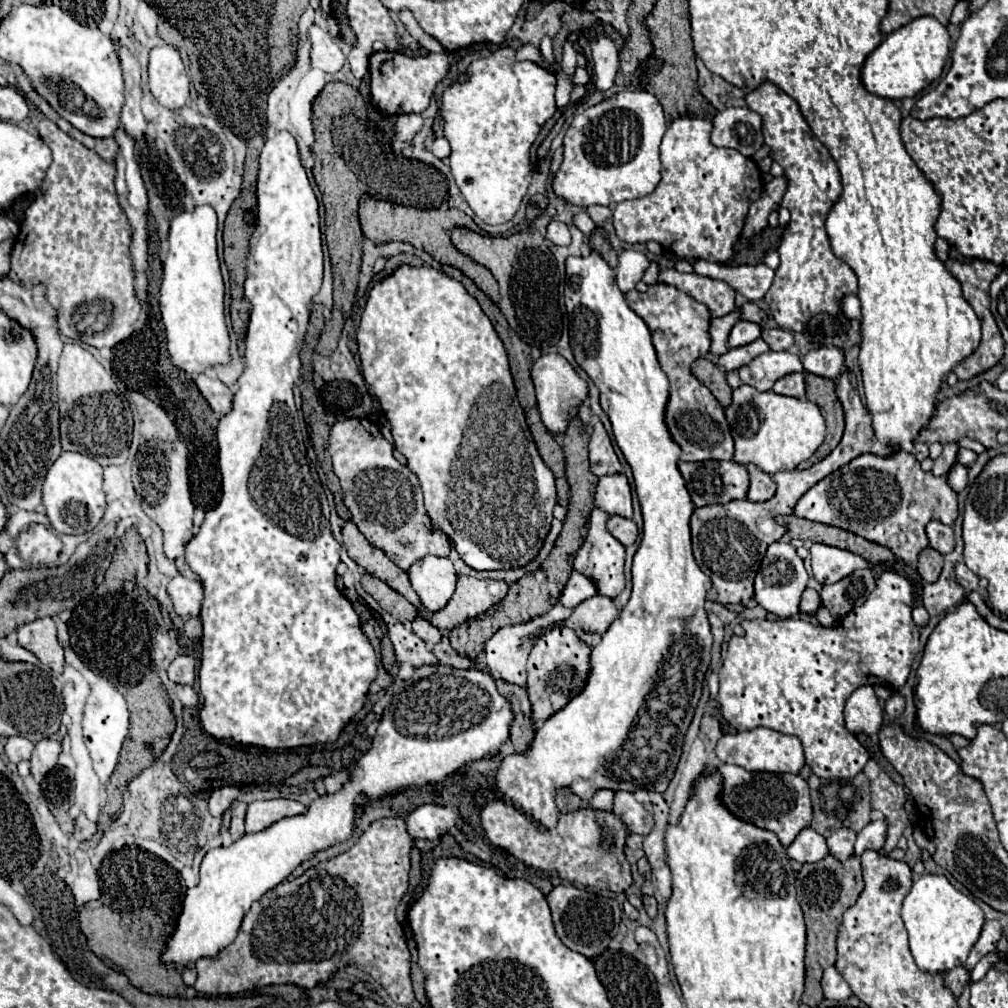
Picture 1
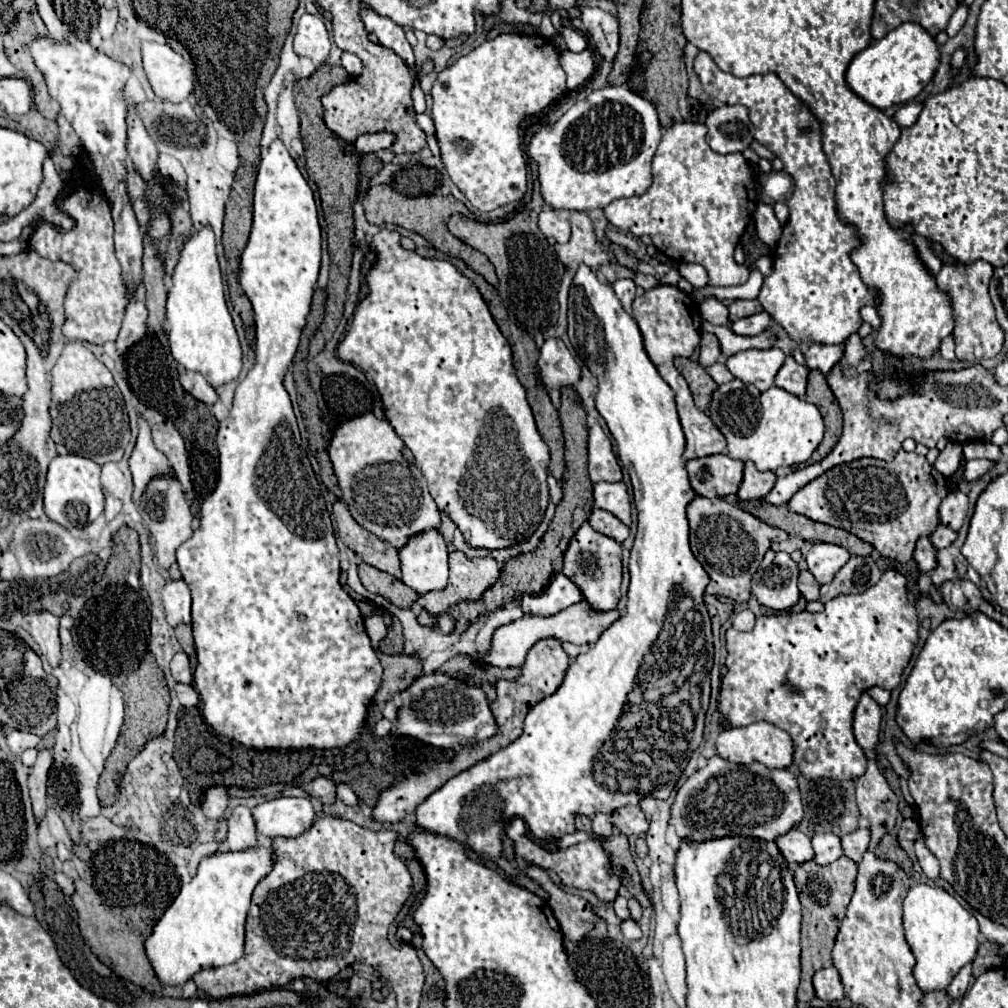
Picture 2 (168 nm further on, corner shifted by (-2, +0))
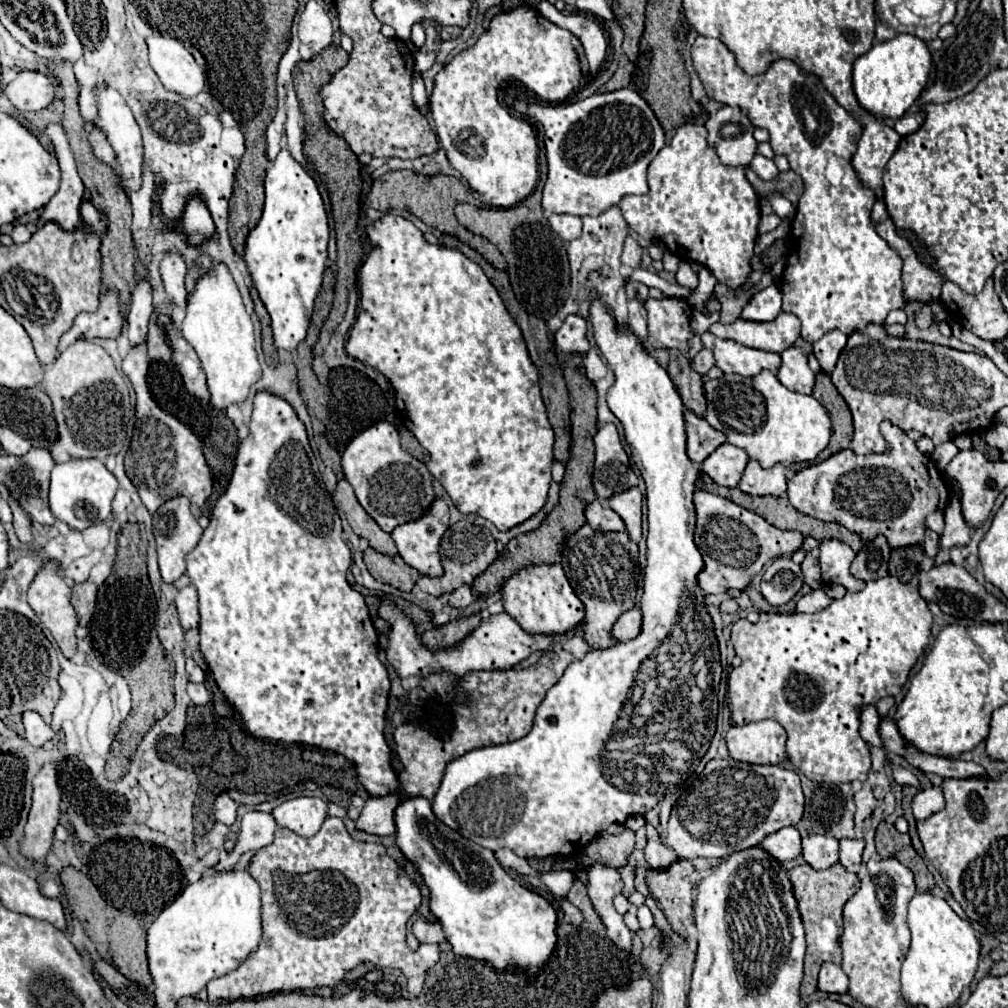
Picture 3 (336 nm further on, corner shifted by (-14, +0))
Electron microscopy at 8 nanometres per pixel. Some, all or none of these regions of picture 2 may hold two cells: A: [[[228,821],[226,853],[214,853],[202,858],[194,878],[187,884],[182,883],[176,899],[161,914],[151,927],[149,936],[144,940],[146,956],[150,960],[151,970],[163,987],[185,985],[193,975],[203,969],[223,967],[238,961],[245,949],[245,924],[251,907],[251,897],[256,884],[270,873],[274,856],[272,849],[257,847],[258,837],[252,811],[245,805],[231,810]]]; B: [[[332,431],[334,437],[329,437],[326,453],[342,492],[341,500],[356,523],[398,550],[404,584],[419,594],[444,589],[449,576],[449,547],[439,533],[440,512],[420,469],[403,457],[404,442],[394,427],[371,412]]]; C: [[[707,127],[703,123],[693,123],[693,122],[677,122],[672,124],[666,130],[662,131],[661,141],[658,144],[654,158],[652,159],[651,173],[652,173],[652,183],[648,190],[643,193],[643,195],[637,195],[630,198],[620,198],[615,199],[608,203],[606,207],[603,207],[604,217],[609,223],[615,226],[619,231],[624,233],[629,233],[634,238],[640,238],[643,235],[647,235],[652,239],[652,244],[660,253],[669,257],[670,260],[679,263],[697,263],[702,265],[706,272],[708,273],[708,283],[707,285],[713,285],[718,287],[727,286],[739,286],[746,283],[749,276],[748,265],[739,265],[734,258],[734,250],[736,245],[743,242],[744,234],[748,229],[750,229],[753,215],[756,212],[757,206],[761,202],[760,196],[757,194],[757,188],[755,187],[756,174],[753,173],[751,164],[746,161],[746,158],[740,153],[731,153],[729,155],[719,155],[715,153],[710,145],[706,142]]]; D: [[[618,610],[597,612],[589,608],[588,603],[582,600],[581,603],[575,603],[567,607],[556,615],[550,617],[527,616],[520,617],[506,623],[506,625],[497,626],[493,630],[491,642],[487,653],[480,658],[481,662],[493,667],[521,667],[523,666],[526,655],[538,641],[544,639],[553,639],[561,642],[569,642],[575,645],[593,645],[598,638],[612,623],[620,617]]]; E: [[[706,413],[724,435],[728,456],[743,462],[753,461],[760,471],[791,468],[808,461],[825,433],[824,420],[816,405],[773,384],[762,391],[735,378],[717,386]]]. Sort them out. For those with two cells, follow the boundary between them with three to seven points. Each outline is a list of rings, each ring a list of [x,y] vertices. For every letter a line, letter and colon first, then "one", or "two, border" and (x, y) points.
A: two, border (256, 847), (251, 846), (243, 850), (229, 851)
B: two, border (438, 530), (430, 528), (413, 534), (399, 550)
C: one
D: one
E: one

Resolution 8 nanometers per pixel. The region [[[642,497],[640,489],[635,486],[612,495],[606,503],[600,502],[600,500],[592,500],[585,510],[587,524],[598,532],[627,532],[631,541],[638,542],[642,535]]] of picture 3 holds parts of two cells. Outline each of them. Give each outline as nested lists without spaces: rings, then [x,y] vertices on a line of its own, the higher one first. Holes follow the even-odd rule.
[[[635,486],[612,495],[606,501],[606,504],[616,511],[617,516],[621,517],[621,521],[624,521],[627,534],[631,541],[635,542],[638,542],[642,535],[642,497],[640,489]]]
[[[592,500],[585,510],[587,524],[598,532],[627,532],[616,511],[600,500]]]

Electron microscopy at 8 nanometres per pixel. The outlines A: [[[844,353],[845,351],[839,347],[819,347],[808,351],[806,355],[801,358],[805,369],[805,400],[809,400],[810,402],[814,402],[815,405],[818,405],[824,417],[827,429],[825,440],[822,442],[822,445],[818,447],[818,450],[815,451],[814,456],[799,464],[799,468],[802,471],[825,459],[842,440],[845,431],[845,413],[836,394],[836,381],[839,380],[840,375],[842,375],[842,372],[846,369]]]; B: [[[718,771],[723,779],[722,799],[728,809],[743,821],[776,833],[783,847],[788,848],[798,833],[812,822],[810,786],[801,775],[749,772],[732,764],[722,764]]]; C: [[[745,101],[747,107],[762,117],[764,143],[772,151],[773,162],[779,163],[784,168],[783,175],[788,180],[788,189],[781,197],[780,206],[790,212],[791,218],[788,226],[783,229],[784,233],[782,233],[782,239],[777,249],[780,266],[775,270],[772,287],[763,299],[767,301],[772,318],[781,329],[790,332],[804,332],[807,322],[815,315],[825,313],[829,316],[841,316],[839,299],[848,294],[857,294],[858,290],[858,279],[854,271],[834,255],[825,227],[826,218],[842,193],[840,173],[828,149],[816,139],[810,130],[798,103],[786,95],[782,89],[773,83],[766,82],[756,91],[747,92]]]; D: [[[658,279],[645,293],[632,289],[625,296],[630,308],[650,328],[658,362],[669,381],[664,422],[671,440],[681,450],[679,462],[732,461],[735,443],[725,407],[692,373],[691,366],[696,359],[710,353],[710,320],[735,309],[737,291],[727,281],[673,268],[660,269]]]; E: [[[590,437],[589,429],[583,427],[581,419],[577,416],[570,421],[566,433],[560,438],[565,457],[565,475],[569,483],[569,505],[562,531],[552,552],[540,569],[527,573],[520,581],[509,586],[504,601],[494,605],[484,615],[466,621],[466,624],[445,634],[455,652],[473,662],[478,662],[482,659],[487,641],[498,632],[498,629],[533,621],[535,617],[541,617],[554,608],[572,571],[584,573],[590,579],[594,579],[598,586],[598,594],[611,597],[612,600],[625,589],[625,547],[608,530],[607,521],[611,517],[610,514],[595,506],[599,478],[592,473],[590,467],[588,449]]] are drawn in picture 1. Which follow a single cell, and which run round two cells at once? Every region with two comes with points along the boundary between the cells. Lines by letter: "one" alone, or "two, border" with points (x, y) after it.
A: two, border (805, 372), (812, 372), (820, 376), (832, 378), (835, 381)
B: one
C: one
D: two, border (659, 282), (673, 284), (678, 289), (699, 300), (707, 308), (711, 317)
E: two, border (595, 506), (588, 515), (586, 533), (573, 558), (572, 566), (575, 570)

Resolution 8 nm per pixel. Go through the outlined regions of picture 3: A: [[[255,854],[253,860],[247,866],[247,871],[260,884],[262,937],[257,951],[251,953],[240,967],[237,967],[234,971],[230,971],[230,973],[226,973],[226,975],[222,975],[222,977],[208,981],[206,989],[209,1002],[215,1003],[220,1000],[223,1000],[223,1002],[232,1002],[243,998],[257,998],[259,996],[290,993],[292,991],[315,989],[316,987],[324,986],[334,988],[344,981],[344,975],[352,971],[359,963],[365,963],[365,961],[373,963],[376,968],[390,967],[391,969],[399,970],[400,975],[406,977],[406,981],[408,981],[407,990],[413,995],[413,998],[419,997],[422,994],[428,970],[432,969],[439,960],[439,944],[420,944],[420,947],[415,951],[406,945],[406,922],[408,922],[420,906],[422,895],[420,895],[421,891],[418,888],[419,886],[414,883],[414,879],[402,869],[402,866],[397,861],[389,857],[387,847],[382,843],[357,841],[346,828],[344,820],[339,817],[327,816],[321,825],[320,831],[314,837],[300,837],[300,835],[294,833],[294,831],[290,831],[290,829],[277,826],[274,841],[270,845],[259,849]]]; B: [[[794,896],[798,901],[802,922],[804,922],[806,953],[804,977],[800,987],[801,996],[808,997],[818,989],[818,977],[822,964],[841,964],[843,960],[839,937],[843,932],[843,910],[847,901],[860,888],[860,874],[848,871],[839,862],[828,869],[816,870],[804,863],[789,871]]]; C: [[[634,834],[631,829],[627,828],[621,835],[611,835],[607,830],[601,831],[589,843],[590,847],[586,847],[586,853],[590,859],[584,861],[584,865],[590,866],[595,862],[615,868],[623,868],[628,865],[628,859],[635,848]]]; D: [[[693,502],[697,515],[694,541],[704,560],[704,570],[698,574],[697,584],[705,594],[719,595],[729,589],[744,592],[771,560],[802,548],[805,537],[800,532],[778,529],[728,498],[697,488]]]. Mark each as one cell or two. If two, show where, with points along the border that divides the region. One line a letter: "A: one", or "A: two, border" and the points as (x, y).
A: one
B: one
C: one
D: one

